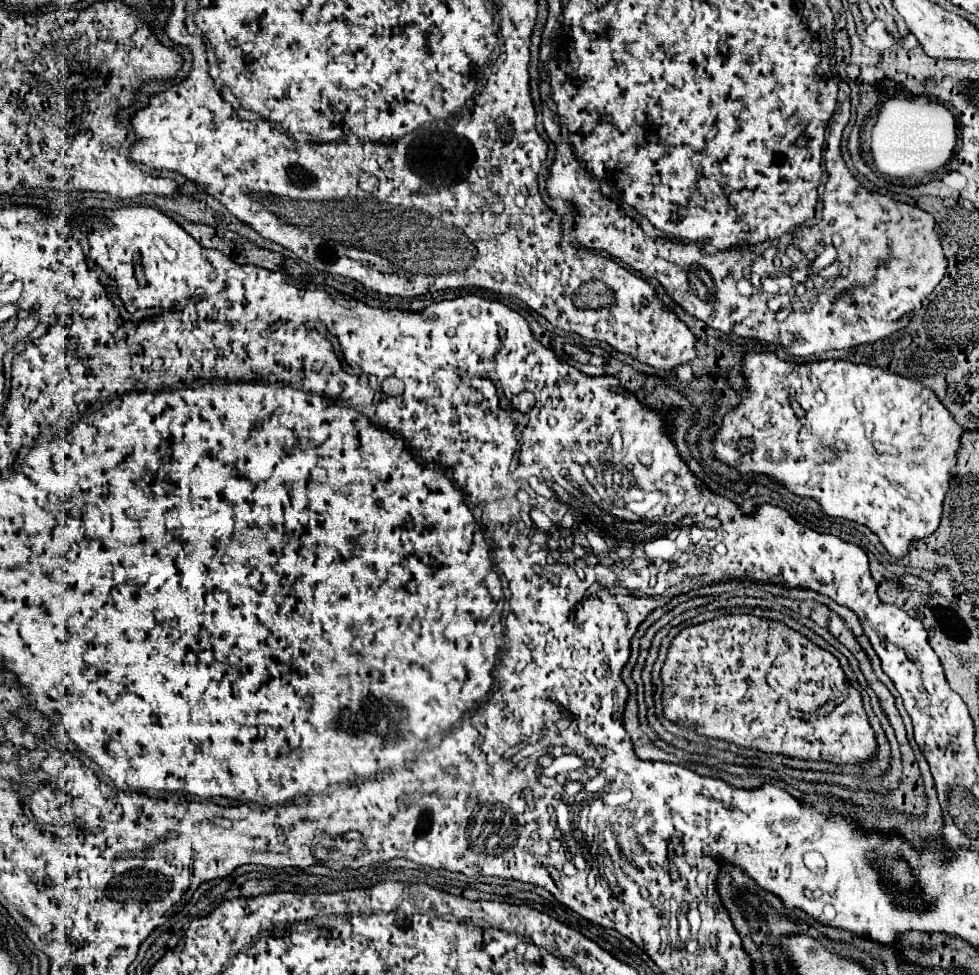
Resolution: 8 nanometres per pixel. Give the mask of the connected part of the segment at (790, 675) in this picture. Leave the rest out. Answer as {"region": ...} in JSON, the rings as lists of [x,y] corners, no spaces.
{"region":[[[727,615],[685,627],[671,641],[661,679],[665,717],[697,733],[767,753],[785,753],[815,761],[827,759],[833,763],[865,763],[877,751],[861,695],[849,685],[839,661],[779,621],[753,615]]]}

